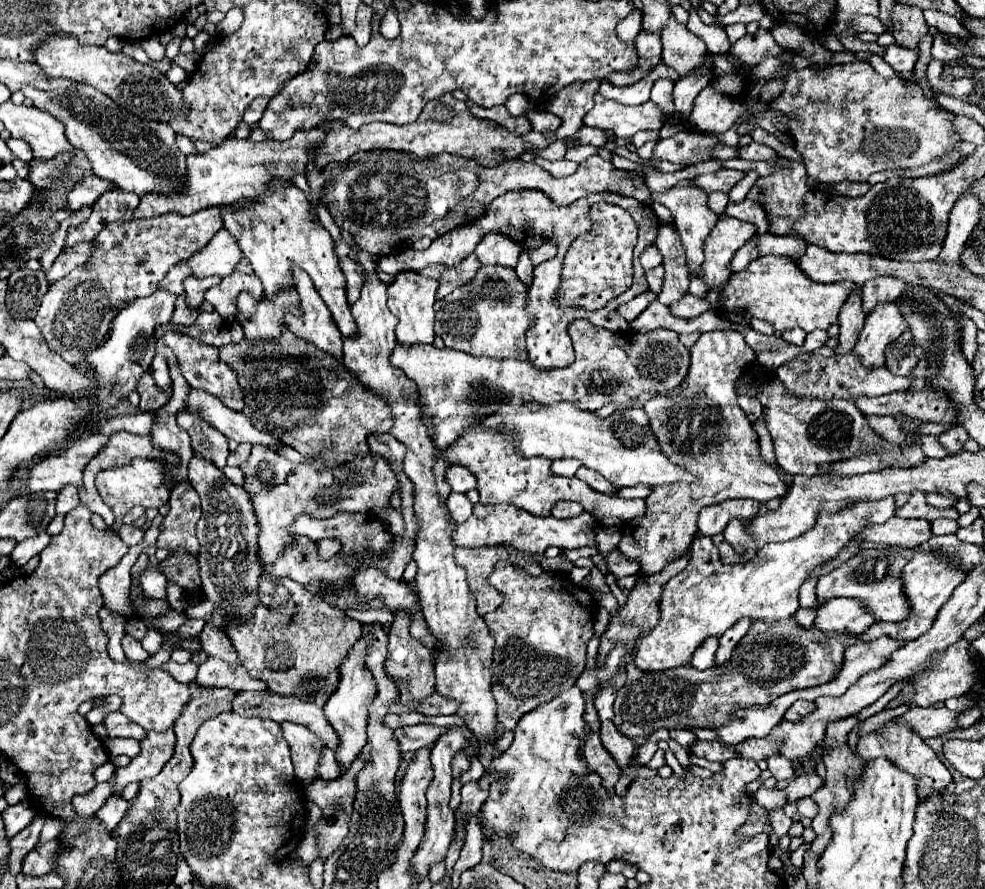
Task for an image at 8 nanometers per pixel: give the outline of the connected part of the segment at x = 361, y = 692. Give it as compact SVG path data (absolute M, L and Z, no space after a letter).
M370 634L362 636L354 648L348 652L344 664L340 666L340 680L336 686L336 692L328 698L324 712L328 716L328 722L334 726L336 734L340 736L340 748L336 750L336 758L348 770L352 760L362 752L366 744L366 724L368 724L368 704L376 696L376 678L374 674L364 666L364 654L368 654L368 642L372 640Z

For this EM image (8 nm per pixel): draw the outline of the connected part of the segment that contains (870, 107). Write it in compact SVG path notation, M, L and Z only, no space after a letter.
M866 60L852 64L832 64L826 68L792 70L786 76L784 92L770 104L772 110L786 116L790 136L794 136L796 150L806 158L808 176L816 182L866 182L870 174L890 168L918 168L932 158L944 156L954 144L952 114L928 100L922 88L912 80L882 78Z

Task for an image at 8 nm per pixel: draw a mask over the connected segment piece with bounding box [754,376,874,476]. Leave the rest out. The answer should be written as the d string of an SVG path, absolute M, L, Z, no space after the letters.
M776 376L760 382L754 400L758 400L762 406L764 424L774 444L776 464L792 476L814 476L822 472L818 464L852 458L860 448L860 432L862 440L874 438L874 432L870 430L866 418L856 410L850 400L824 402L820 398L792 398L790 394L786 394L784 384Z

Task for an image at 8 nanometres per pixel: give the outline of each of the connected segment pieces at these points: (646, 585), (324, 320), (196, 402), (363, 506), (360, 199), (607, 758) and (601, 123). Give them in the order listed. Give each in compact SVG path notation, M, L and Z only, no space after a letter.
M688 548L680 558L674 558L672 564L668 564L664 570L660 570L660 574L652 574L652 576L644 578L644 582L638 582L638 584L630 590L626 604L620 606L618 612L610 616L610 624L606 626L604 634L600 636L600 650L598 650L598 656L600 656L600 658L598 658L598 662L602 662L602 658L612 650L612 646L616 646L616 642L624 642L624 644L628 646L628 656L626 656L626 660L624 660L622 666L620 666L622 672L620 672L620 676L612 682L616 688L620 688L620 686L624 684L624 680L626 680L626 676L624 676L624 666L626 666L626 662L630 660L632 648L636 646L636 638L638 638L642 632L646 632L646 628L652 628L652 626L658 624L658 618L660 618L660 594L662 594L662 590L664 590L664 582L668 582L668 578L672 578L674 574L678 574L680 570L684 570L684 568L688 566L688 554L690 554L690 548Z
M292 270L296 278L296 290L300 294L300 314L284 314L284 322L296 336L312 342L320 350L342 358L342 334L336 328L330 310L316 292L312 280L304 270Z
M190 388L188 398L184 400L184 410L190 414L198 414L200 420L204 420L206 424L216 428L220 434L224 434L230 440L262 444L268 448L276 448L278 444L282 444L274 436L256 430L242 412L226 408L216 396L208 394L206 390Z
M368 452L366 456L356 456L352 462L338 464L328 468L322 458L314 458L322 464L322 470L316 470L314 464L300 462L296 468L288 474L286 482L272 486L272 490L264 490L260 494L252 494L252 506L256 510L258 518L258 558L264 566L264 574L260 576L260 598L258 602L268 608L282 606L288 602L290 592L284 586L278 586L272 576L274 562L284 552L286 546L292 544L296 534L290 534L290 526L294 524L294 518L300 514L308 514L312 518L332 518L340 512L382 512L390 506L390 496L400 490L400 482L396 474L390 468L390 462L384 456L378 456L376 452Z
M360 152L346 162L332 162L324 168L326 184L322 202L330 208L336 224L360 238L360 246L374 256L388 256L394 250L412 246L422 236L436 240L440 234L472 222L484 214L490 202L508 190L534 188L550 196L558 206L568 206L574 200L594 192L616 192L632 196L644 204L652 204L650 190L634 172L616 170L600 156L586 158L578 170L564 178L554 178L534 162L510 160L494 168L478 166L474 160L440 154L420 160L406 152Z
M584 692L584 700L586 700L584 720L590 724L590 734L586 738L582 754L584 754L584 760L588 762L588 766L592 766L592 770L596 770L596 774L600 774L602 786L608 790L608 794L612 794L614 784L620 778L620 766L616 766L616 760L608 754L608 750L600 742L600 734L598 734L600 732L600 720L598 720L598 714L594 710L594 704L592 704L592 694Z
M600 94L594 96L594 108L584 116L584 124L610 130L620 138L632 138L640 130L660 130L662 112L652 100L640 106L624 106Z

